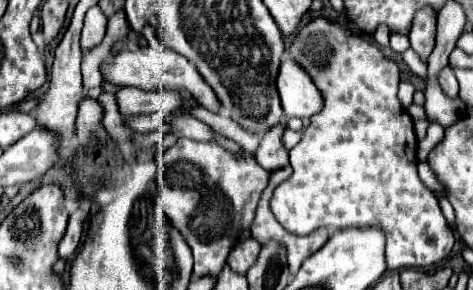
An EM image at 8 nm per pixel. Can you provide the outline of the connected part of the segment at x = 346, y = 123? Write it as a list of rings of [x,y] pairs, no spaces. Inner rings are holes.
[[[318,16],[318,18],[312,18],[306,26],[302,26],[300,30],[296,30],[292,36],[290,36],[290,42],[288,42],[288,52],[290,52],[290,58],[294,62],[298,62],[298,66],[302,66],[312,82],[318,86],[322,98],[324,98],[324,106],[318,114],[314,114],[310,118],[310,126],[304,130],[304,136],[302,140],[290,150],[290,166],[292,166],[292,176],[282,182],[274,194],[272,194],[272,200],[270,200],[270,208],[276,216],[276,220],[290,232],[294,234],[310,234],[312,230],[316,228],[328,228],[328,230],[344,230],[344,228],[380,228],[386,236],[386,268],[388,270],[400,270],[400,268],[420,268],[420,266],[430,266],[430,264],[436,264],[440,260],[444,260],[452,246],[454,246],[454,232],[452,228],[448,226],[444,214],[440,212],[440,206],[438,206],[438,200],[436,196],[422,184],[422,180],[418,178],[416,174],[416,146],[418,146],[418,140],[416,140],[416,134],[414,134],[414,126],[412,126],[412,118],[408,112],[404,112],[402,104],[398,102],[398,82],[400,82],[400,72],[398,72],[398,66],[394,62],[390,62],[388,58],[384,58],[384,54],[378,50],[378,46],[366,42],[364,38],[360,38],[358,34],[354,34],[348,26],[344,24],[338,24],[338,22],[330,22],[328,18],[324,16]]]

